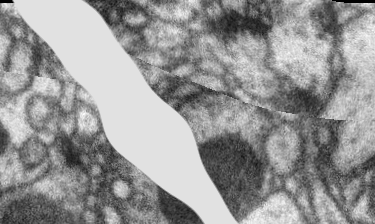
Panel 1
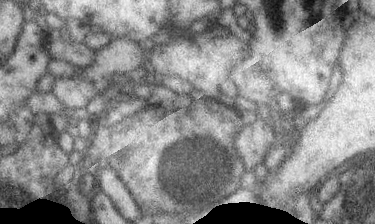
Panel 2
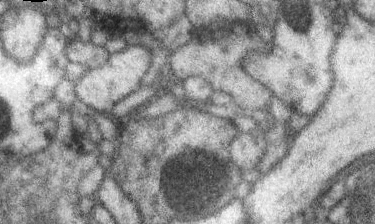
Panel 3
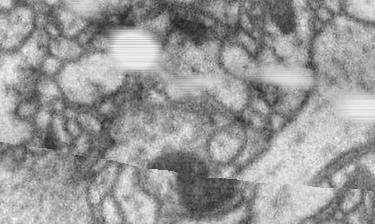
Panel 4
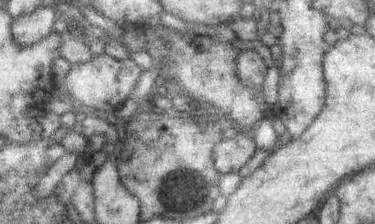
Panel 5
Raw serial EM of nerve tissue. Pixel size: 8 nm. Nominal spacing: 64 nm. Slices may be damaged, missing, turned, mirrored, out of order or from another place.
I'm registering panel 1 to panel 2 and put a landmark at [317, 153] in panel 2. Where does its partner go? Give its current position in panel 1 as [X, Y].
[339, 154]

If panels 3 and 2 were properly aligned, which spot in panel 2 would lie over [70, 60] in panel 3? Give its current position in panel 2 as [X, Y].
[48, 55]

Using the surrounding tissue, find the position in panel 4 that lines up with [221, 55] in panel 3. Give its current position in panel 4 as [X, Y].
[206, 53]

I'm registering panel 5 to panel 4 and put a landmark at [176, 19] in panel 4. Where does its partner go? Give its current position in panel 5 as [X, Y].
[192, 30]

